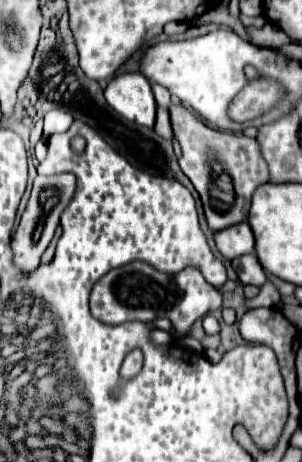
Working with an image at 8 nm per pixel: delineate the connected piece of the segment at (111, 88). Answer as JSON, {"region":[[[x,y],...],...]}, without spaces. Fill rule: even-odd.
{"region":[[[125,73],[113,77],[105,89],[105,99],[125,119],[143,127],[155,125],[157,105],[151,85],[143,75]]]}

